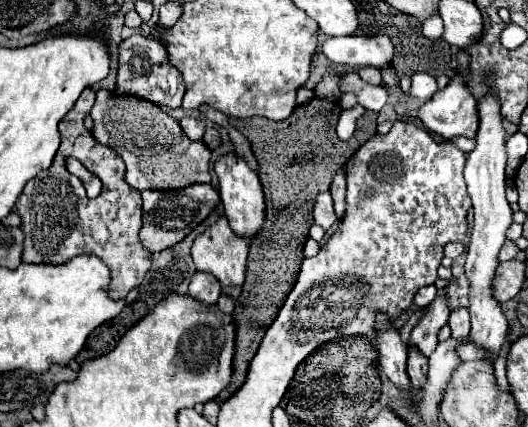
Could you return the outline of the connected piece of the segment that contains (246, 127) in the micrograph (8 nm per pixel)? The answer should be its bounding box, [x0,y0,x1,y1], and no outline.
[218,99,376,403]

